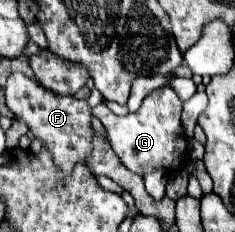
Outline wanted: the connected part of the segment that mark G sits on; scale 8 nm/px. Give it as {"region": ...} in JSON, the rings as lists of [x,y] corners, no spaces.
{"region":[[[165,86],[165,88],[153,90],[141,102],[141,108],[135,114],[115,116],[105,104],[95,106],[93,114],[105,126],[111,148],[115,150],[123,166],[129,168],[131,172],[143,176],[155,168],[167,168],[169,172],[175,172],[181,168],[187,154],[187,138],[181,126],[181,100],[171,88]]]}

